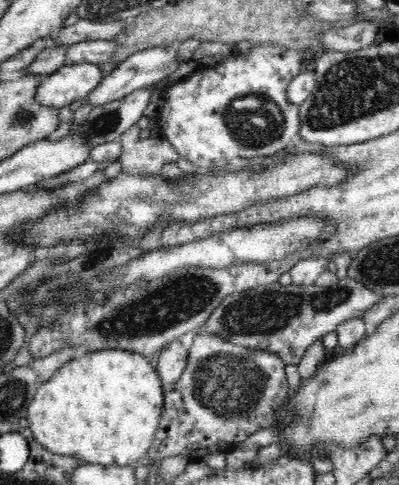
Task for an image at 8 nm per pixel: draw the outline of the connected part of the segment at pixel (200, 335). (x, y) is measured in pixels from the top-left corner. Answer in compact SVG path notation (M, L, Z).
M203 327L193 337L186 368L180 380L164 384L164 405L152 446L147 455L151 460L161 461L167 456L185 456L199 461L205 454L229 452L240 445L257 430L275 427L277 412L288 404L288 380L284 373L285 362L277 354L267 350L250 349L232 344L225 338L207 334Z

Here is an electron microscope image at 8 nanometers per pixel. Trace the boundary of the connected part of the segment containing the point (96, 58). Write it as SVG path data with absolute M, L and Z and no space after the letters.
M89 40L77 42L67 48L66 65L82 64L90 62L92 64L102 64L111 60L111 54L115 51L117 44L111 40Z

